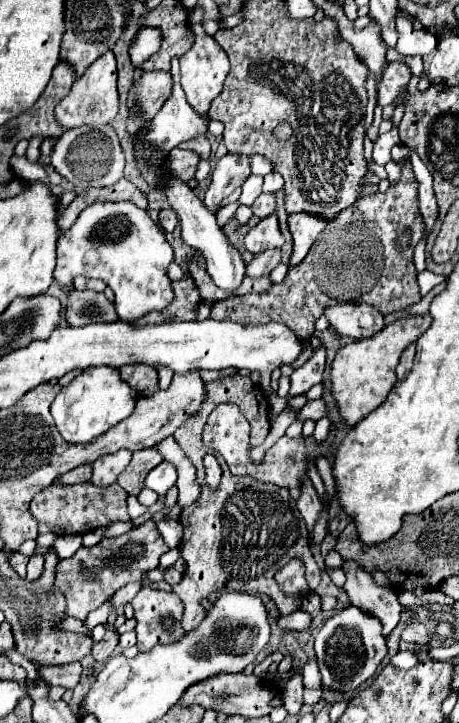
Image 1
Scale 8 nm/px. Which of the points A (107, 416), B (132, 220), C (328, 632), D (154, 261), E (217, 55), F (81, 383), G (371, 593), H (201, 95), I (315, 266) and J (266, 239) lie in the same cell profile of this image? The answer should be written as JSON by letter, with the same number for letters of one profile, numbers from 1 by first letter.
{"A":1,"B":2,"C":3,"D":2,"E":4,"F":1,"G":5,"H":4,"I":6,"J":7}

